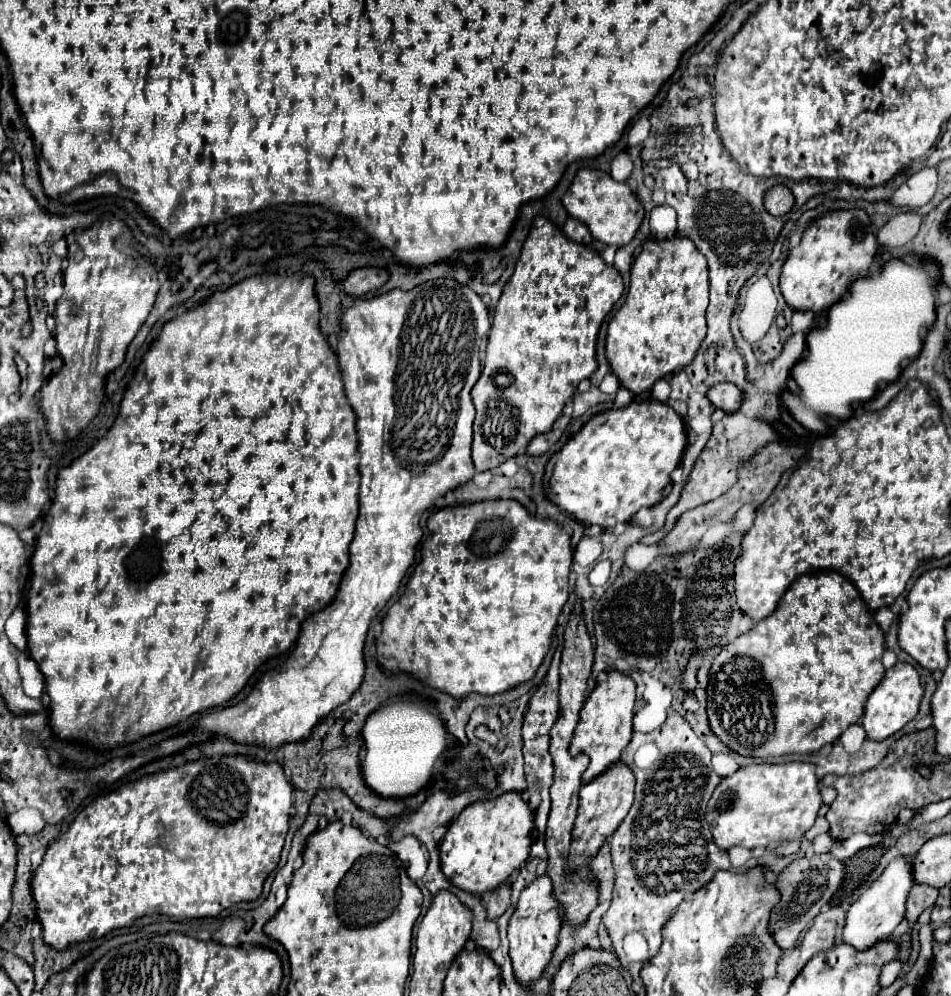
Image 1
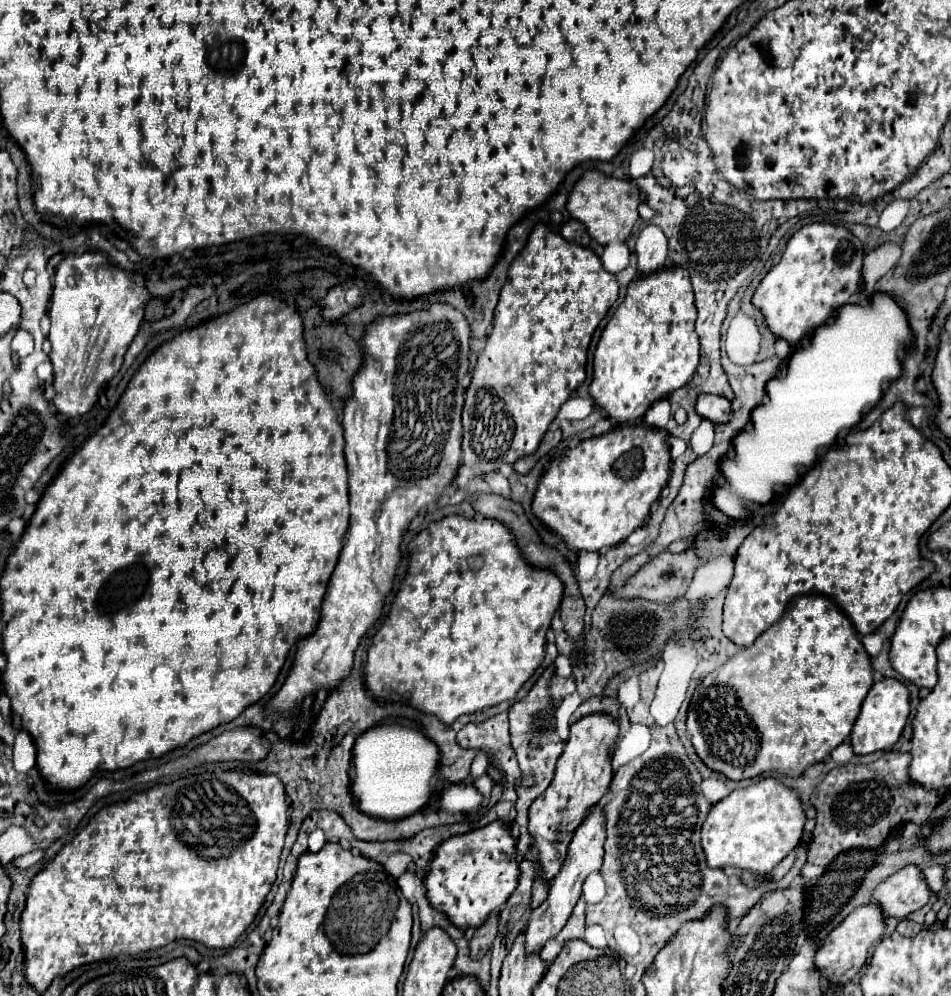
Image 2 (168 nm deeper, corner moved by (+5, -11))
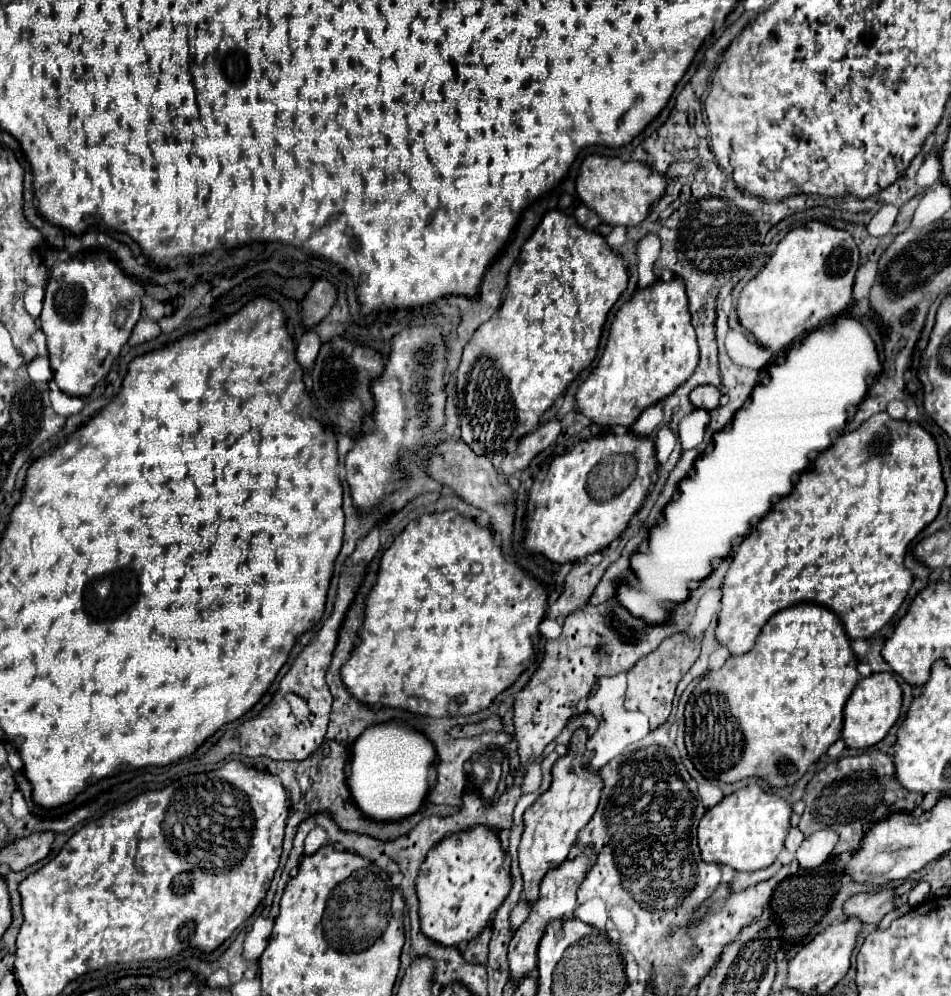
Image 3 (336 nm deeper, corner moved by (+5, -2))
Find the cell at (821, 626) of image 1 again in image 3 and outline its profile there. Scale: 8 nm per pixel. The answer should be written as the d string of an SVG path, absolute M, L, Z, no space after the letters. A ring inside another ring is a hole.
M802 602L802 604L796 604L796 606L790 606L786 610L780 610L778 614L774 614L766 626L762 628L754 648L742 656L730 656L724 666L720 670L714 670L714 672L708 672L700 684L694 688L694 692L690 694L688 702L686 702L686 736L684 736L684 742L686 742L686 750L688 750L688 756L690 760L694 762L694 768L704 776L704 778L710 778L710 780L722 780L726 784L734 784L738 780L744 780L744 778L752 778L752 776L758 776L762 780L766 780L768 786L772 788L784 788L784 786L790 786L794 782L798 782L808 766L812 762L816 762L838 738L840 738L840 732L842 732L842 712L844 712L844 704L852 692L852 688L856 686L856 682L860 680L858 676L858 658L856 654L852 652L852 646L850 646L850 638L846 636L844 632L844 626L842 622L838 620L838 616L834 612L830 612L828 608L824 606L818 606L818 604L810 604L810 602Z

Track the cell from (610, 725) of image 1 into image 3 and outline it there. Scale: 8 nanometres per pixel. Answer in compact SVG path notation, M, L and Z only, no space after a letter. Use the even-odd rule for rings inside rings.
M578 730L572 736L570 750L564 758L560 758L552 768L552 784L548 792L544 792L524 814L524 834L518 848L520 872L524 880L524 900L532 906L538 900L538 886L548 870L558 868L570 854L570 848L576 844L578 832L588 824L592 814L596 812L602 780L596 772L590 772L582 764L582 754L586 748L588 734Z

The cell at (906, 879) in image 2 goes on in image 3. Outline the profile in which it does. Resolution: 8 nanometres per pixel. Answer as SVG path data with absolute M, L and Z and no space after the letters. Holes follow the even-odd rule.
M894 890L860 892L846 900L844 918L858 918L862 924L878 924L890 910L894 910Z

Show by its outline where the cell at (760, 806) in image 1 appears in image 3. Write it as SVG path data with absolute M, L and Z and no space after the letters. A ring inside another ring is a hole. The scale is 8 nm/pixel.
M748 784L734 794L722 798L714 808L706 810L698 824L698 846L704 862L726 864L734 870L754 872L768 868L784 848L790 830L790 804L778 794L764 792L758 784Z

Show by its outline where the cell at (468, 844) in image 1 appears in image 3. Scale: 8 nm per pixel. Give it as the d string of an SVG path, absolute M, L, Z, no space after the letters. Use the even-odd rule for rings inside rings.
M484 826L464 830L436 844L416 878L422 934L440 946L460 946L476 938L510 892L512 882L510 874L504 872L504 858L506 852L500 846L498 832Z

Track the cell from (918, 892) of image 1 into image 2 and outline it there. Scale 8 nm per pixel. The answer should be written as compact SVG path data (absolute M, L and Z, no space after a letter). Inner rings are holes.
M900 921L898 923L898 927L896 927L896 931L902 935L902 937L914 937L914 935L918 935L920 933L920 925L916 925L916 923L912 923L912 921Z

